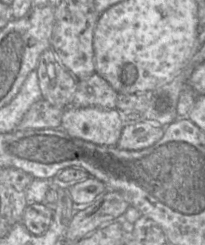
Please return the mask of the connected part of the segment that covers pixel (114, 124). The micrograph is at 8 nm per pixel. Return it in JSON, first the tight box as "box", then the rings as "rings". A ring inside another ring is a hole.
{"box":[60,107,125,147],"rings":[[[68,107],[64,109],[60,128],[74,138],[116,147],[125,125],[117,109]]]}

